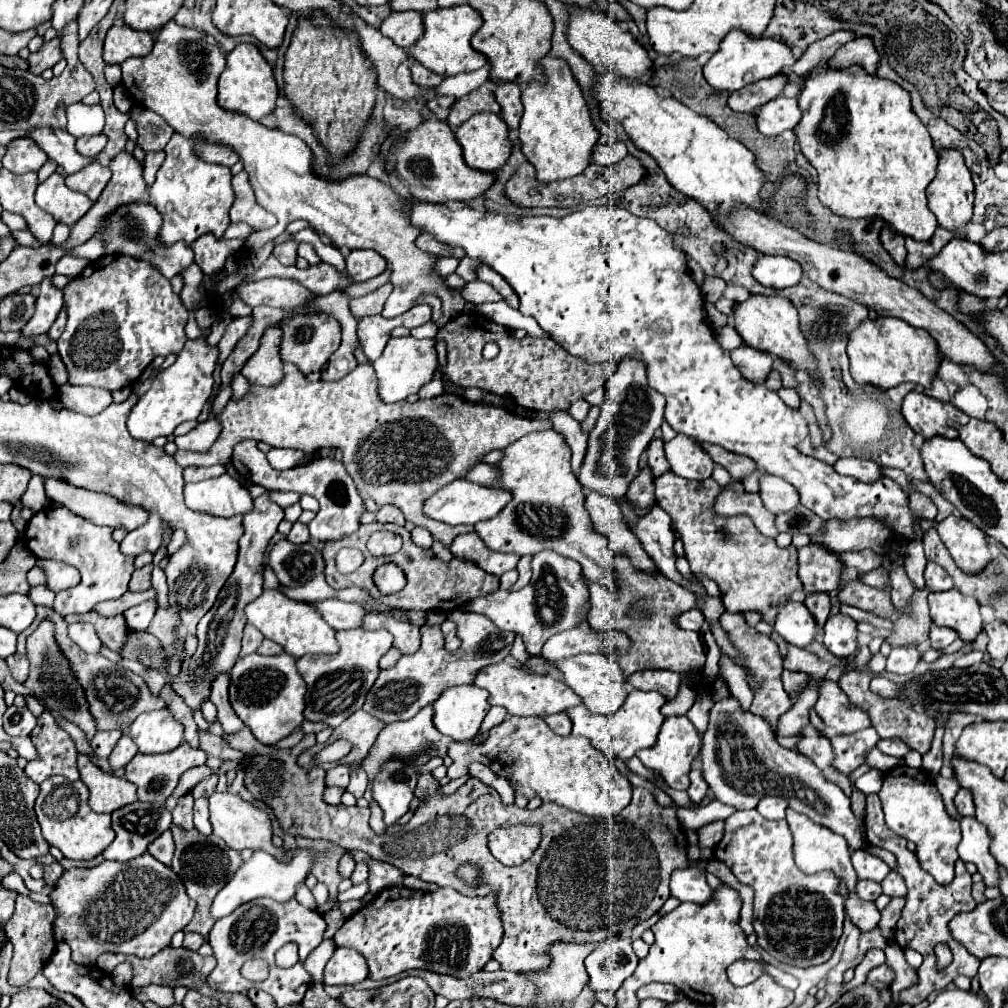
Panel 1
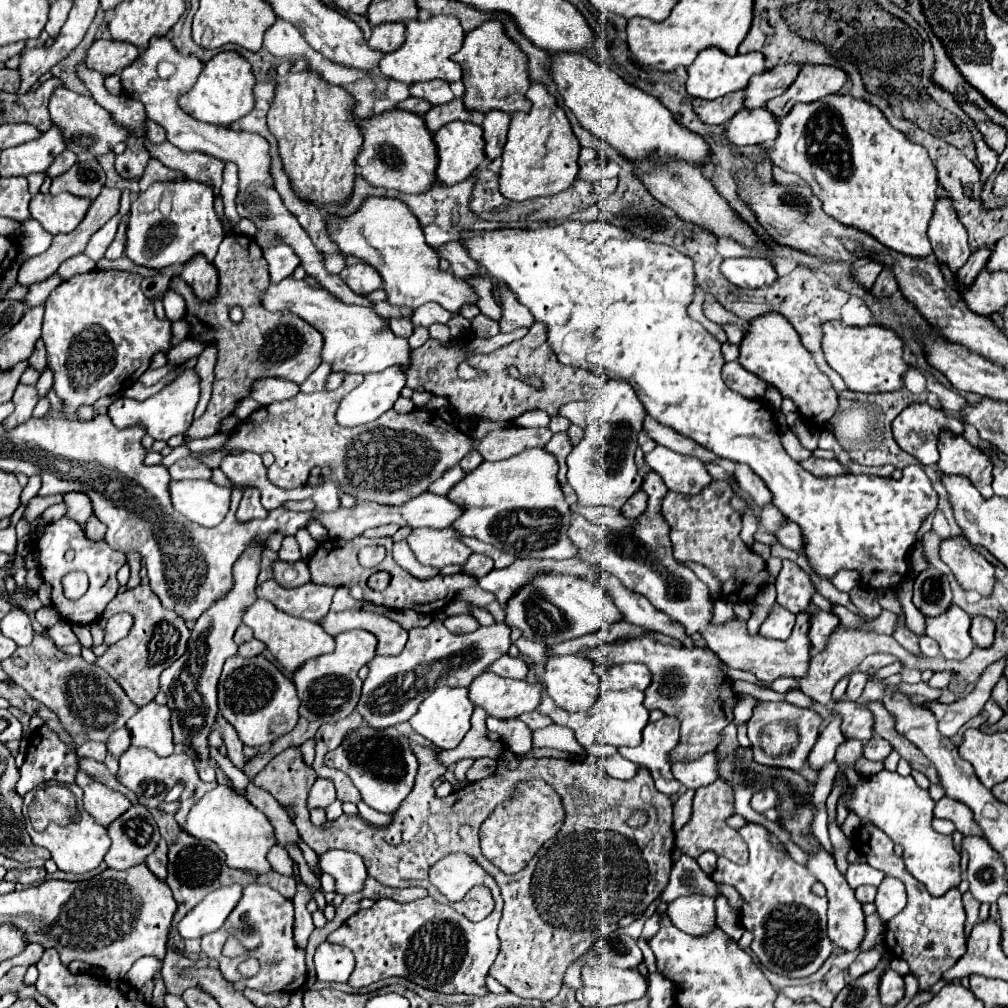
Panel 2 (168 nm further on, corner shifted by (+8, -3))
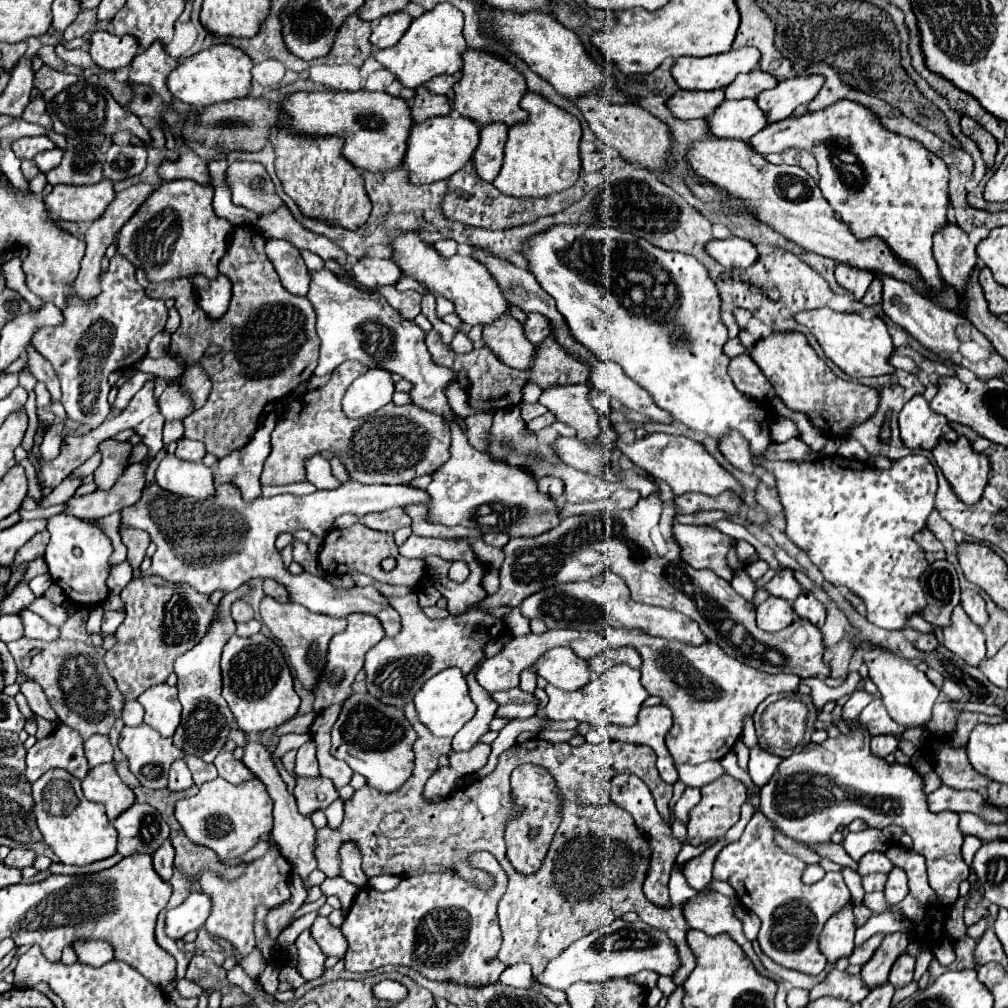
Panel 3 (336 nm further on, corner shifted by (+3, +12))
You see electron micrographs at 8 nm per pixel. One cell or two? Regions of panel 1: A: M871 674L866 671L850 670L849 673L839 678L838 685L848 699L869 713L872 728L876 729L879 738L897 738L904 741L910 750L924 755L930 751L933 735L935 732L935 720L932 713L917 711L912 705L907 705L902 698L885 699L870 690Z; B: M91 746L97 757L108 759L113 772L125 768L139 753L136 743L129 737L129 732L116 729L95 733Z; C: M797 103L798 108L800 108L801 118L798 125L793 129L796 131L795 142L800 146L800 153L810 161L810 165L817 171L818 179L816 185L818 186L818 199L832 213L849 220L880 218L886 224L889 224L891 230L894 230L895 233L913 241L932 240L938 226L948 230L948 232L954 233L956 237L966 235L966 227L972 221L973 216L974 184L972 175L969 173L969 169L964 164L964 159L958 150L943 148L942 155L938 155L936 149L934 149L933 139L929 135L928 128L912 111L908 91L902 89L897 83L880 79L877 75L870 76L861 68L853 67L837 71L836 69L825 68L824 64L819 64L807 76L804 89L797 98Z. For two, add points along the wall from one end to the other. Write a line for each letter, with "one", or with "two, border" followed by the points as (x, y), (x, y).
A: one
B: two, border (123, 732), (114, 745), (107, 757)
C: two, border (939, 156), (935, 175), (925, 190), (927, 205), (939, 225)

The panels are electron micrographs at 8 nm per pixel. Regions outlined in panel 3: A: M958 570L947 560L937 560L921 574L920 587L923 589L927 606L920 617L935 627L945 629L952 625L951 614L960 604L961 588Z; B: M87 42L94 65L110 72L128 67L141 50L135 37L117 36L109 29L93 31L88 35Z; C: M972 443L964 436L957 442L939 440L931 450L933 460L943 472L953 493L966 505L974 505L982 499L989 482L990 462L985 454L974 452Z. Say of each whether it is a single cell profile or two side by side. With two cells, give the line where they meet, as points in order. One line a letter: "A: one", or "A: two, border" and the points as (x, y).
A: one
B: one
C: one

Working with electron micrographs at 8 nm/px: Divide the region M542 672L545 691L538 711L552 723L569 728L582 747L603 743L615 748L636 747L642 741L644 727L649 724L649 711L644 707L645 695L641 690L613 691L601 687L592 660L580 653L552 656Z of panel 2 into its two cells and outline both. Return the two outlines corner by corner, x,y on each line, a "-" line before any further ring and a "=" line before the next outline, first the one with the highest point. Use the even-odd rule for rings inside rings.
580,653
552,656
546,662
542,672
543,682
545,684
545,693
556,703
557,707
563,708
566,712
584,712
592,708
603,687
601,687
601,677
596,676
592,660
588,660
=
603,689
592,708
584,712
566,712
557,707
547,693
543,692
538,711
548,716
552,723
569,728
575,734
576,741
582,747
590,748
592,744
603,743
615,748
636,747
642,741
644,727
649,724
649,711
644,707
645,695
641,690
613,691

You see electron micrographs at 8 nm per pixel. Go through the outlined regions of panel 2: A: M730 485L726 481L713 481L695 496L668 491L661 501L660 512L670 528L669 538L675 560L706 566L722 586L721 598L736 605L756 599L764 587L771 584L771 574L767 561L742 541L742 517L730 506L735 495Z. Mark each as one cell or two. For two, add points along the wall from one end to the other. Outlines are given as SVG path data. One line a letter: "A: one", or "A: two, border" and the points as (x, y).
A: one

